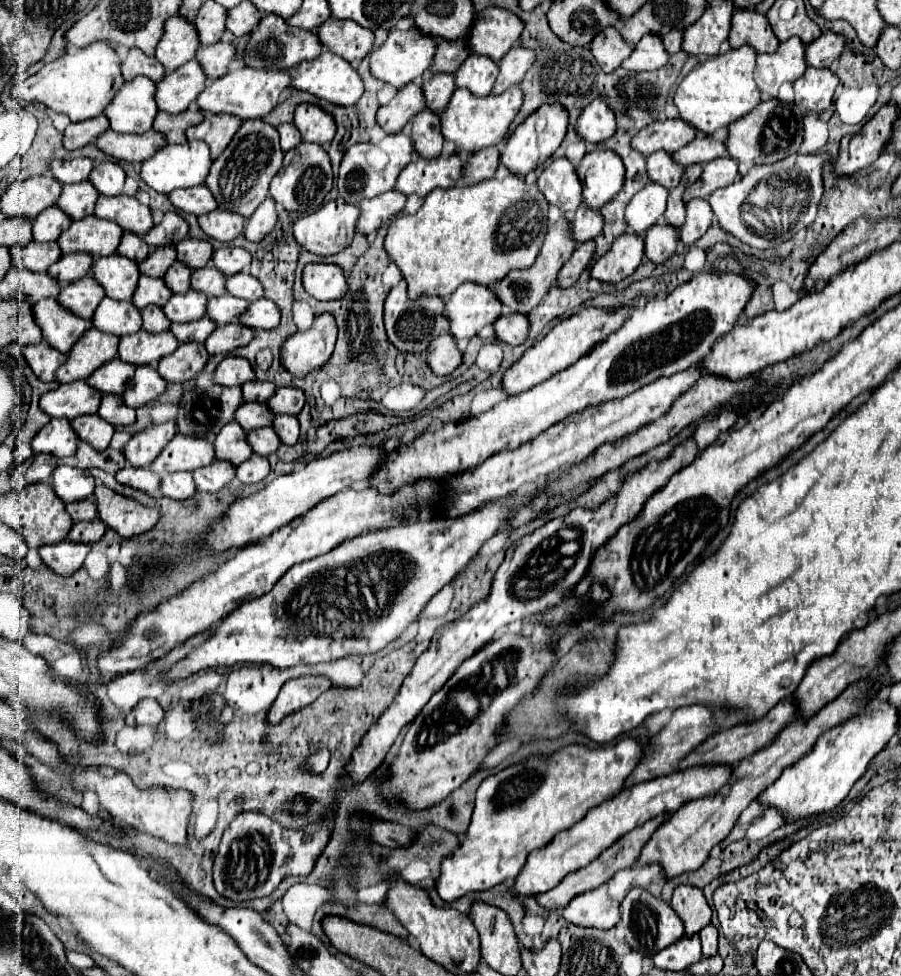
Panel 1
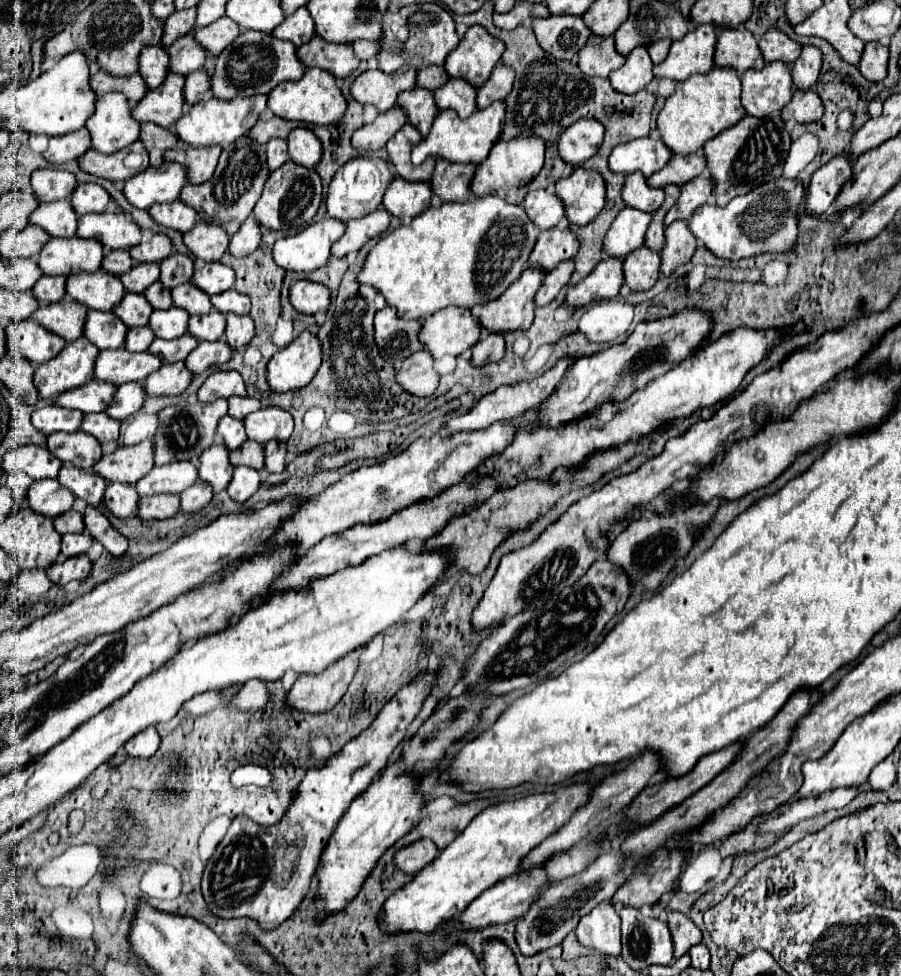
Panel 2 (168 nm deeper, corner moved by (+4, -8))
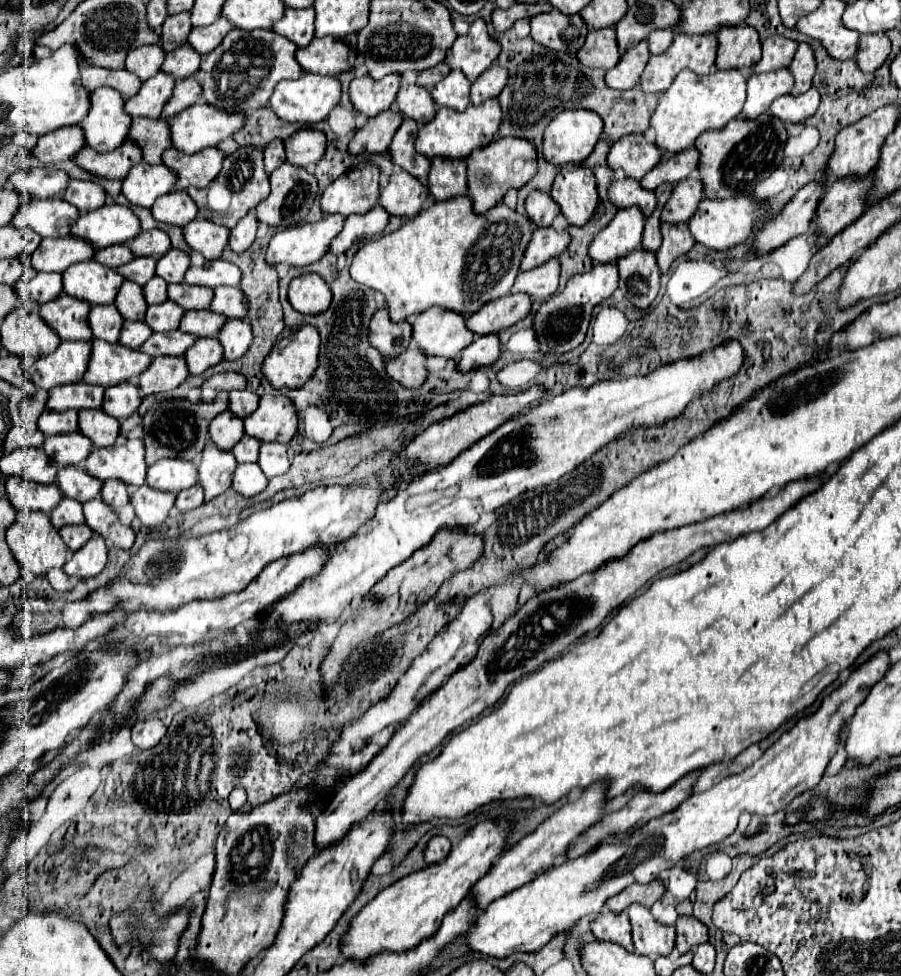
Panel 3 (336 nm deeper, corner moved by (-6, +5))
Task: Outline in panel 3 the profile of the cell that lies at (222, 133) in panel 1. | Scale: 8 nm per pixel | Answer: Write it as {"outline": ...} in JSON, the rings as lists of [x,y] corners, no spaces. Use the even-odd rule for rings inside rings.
{"outline":[[[175,147],[167,149],[163,153],[163,161],[179,173],[179,185],[177,189],[187,189],[189,185],[195,187],[207,187],[221,169],[223,163],[223,151],[219,147],[207,147],[199,153],[187,155]]]}

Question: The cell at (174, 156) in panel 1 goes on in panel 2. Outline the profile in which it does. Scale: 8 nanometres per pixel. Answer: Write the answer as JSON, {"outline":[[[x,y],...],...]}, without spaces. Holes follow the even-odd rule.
{"outline":[[[161,164],[159,168],[147,168],[143,172],[139,172],[137,176],[129,178],[125,182],[125,188],[123,188],[123,194],[127,198],[127,202],[135,208],[141,208],[141,210],[147,210],[151,208],[153,204],[159,204],[159,202],[173,202],[179,198],[179,192],[181,188],[187,184],[187,170],[185,166],[181,164]]]}

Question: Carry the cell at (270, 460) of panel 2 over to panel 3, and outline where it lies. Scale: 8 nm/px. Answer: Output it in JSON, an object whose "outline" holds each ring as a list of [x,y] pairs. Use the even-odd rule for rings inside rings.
{"outline":[[[265,443],[261,445],[259,449],[259,467],[263,469],[263,473],[267,475],[267,479],[271,477],[277,477],[277,475],[283,475],[287,473],[289,469],[289,447],[283,445],[283,443]]]}

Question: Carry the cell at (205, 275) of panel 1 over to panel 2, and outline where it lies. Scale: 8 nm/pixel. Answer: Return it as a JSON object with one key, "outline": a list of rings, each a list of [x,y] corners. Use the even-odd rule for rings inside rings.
{"outline":[[[191,282],[181,284],[171,290],[173,294],[173,306],[187,310],[189,314],[209,314],[211,310],[211,300],[205,292],[197,290]]]}

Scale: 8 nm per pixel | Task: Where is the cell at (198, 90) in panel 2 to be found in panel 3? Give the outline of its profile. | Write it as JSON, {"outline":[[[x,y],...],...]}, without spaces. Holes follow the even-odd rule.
{"outline":[[[187,77],[187,79],[179,81],[179,83],[175,85],[173,97],[169,99],[167,107],[163,109],[163,119],[167,119],[167,117],[173,115],[173,113],[183,111],[187,105],[193,105],[193,103],[203,101],[201,95],[203,95],[203,87],[201,87],[201,83],[199,83],[195,77]]]}

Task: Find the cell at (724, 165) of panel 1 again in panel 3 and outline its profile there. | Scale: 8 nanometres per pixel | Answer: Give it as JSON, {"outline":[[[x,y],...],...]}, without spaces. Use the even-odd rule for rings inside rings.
{"outline":[[[687,177],[685,181],[679,181],[673,189],[671,199],[667,201],[661,221],[669,223],[681,223],[689,221],[699,207],[699,201],[703,199],[703,181],[695,177]]]}

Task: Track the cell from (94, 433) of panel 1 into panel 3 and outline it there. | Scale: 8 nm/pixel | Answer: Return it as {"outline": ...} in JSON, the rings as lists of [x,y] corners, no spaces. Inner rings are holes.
{"outline":[[[75,431],[47,437],[43,449],[57,465],[77,465],[89,457],[93,443],[81,431]]]}

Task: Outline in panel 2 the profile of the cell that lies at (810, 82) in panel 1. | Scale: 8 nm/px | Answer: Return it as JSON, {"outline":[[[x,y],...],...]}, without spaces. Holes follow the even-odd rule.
{"outline":[[[797,90],[793,100],[781,110],[783,122],[795,120],[797,124],[809,124],[823,116],[821,98],[813,90]]]}

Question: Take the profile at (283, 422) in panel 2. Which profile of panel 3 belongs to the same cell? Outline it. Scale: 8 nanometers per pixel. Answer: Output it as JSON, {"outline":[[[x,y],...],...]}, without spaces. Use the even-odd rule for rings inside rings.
{"outline":[[[263,395],[255,413],[245,417],[245,433],[259,441],[289,443],[297,433],[297,411],[285,395]]]}

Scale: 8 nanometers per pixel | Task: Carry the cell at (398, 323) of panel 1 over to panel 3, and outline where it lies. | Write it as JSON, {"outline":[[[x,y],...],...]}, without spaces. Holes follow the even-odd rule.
{"outline":[[[379,309],[371,319],[371,345],[375,345],[385,359],[393,359],[403,353],[413,339],[413,327],[409,321],[391,321],[389,309]]]}

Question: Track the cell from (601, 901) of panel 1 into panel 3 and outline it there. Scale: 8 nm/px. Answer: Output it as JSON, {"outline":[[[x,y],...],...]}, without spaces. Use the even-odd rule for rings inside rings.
{"outline":[[[605,911],[597,915],[595,921],[591,921],[591,931],[599,941],[611,941],[623,945],[627,951],[633,951],[633,941],[631,941],[631,923],[627,911],[621,913],[611,913]]]}

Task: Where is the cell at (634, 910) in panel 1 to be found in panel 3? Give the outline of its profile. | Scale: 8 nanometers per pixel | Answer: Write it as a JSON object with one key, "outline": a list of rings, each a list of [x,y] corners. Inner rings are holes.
{"outline":[[[633,903],[627,909],[633,925],[633,943],[635,951],[649,957],[669,955],[675,947],[675,927],[659,923],[651,911],[641,905]]]}

